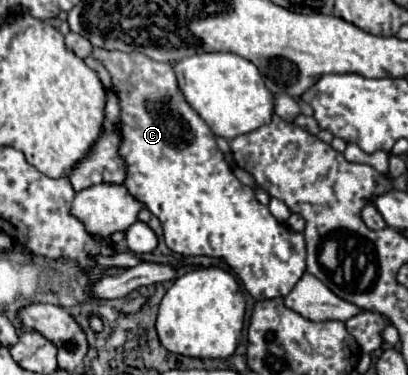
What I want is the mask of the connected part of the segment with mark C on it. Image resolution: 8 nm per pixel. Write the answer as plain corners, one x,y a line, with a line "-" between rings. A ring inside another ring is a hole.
93,49
93,57
99,59
107,71
111,73
111,79
113,79
113,89
119,97
119,103
121,103
121,157
127,161
127,179
125,179
125,187
127,191
137,199
141,201
163,225
163,237
165,237
165,243
171,251
179,253
179,255
185,255
185,257
195,257
195,255
207,255
207,257
217,257
221,259
237,277
239,281
243,283
243,287
251,293
251,297
255,301
263,301
263,299
273,299
273,297
285,297
293,287
295,283
301,279
301,275
305,273
305,257
307,257
307,251
305,251
305,239
303,239
303,233
297,233
293,229
289,229
289,225
277,221
269,207
267,205
261,205
255,197
255,191
243,183
237,181
237,177
231,173
229,165
225,163
223,159
223,153
219,151
217,147
217,141
215,141
215,135
213,131
207,127
207,123
185,103
179,87
177,87
177,79
175,79
175,73
173,73
173,67
171,63
159,63
159,61
153,61
149,57
145,57
143,53
123,53
123,51
105,51
105,49

